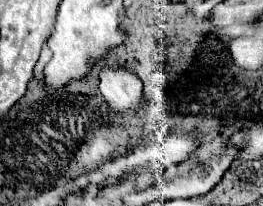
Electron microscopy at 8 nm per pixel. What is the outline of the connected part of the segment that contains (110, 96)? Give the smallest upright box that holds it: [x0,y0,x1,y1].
[100,67,144,111]

